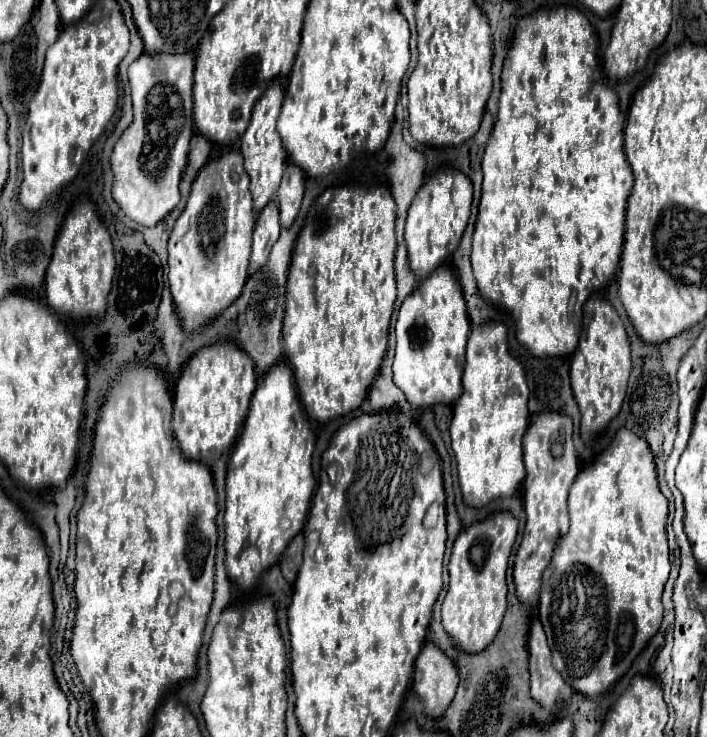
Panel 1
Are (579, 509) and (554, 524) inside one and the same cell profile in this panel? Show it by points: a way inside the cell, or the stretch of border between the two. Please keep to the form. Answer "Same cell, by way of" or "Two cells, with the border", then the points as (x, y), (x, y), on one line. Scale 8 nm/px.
Two cells, with the border (539, 602), (544, 570), (552, 561), (557, 543), (568, 533), (570, 527), (567, 505), (569, 489), (583, 467)

